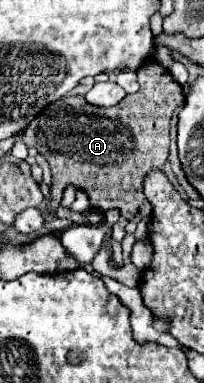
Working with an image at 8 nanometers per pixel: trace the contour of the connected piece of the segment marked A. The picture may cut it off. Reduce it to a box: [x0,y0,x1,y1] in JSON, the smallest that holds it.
[21,61,185,219]

